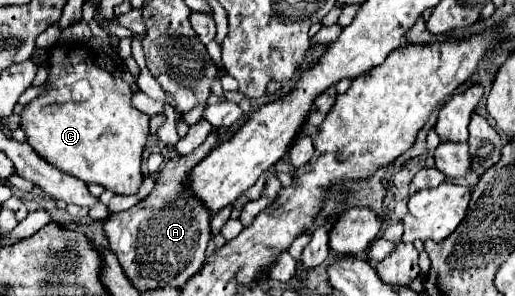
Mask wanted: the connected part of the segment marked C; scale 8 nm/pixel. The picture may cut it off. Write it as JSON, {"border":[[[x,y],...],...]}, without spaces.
{"border":[[[76,41],[50,47],[46,91],[24,105],[20,127],[34,151],[60,171],[84,183],[100,183],[118,195],[134,195],[144,179],[140,163],[148,139],[148,117],[130,105],[132,89],[124,79],[98,67],[92,57],[74,63],[74,59],[84,57],[78,53],[92,51]]]}

